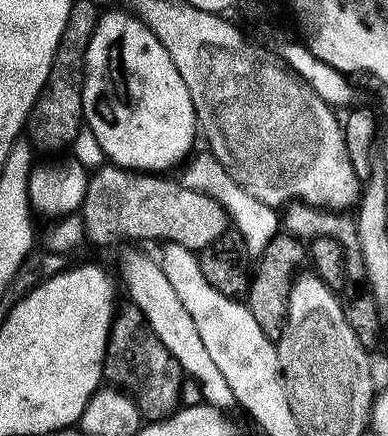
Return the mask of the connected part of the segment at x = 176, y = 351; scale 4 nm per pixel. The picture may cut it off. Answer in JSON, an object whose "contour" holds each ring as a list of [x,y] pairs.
{"contour":[[[126,250],[122,254],[122,278],[126,281],[126,290],[130,293],[129,301],[146,314],[148,324],[156,332],[158,339],[168,348],[170,355],[182,365],[189,377],[195,378],[202,386],[202,396],[211,406],[217,408],[233,407],[232,388],[228,388],[228,380],[220,373],[220,368],[208,357],[208,351],[200,340],[200,332],[196,332],[196,324],[192,324],[192,316],[180,304],[172,284],[168,284],[168,276],[164,276],[161,265],[154,262],[142,250]]]}

